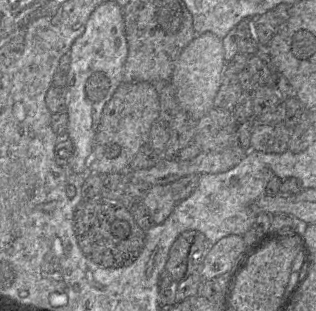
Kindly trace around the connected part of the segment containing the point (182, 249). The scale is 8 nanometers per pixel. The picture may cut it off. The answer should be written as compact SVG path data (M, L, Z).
M198 231L181 233L170 248L165 270L176 282L198 272L209 248L206 237Z

